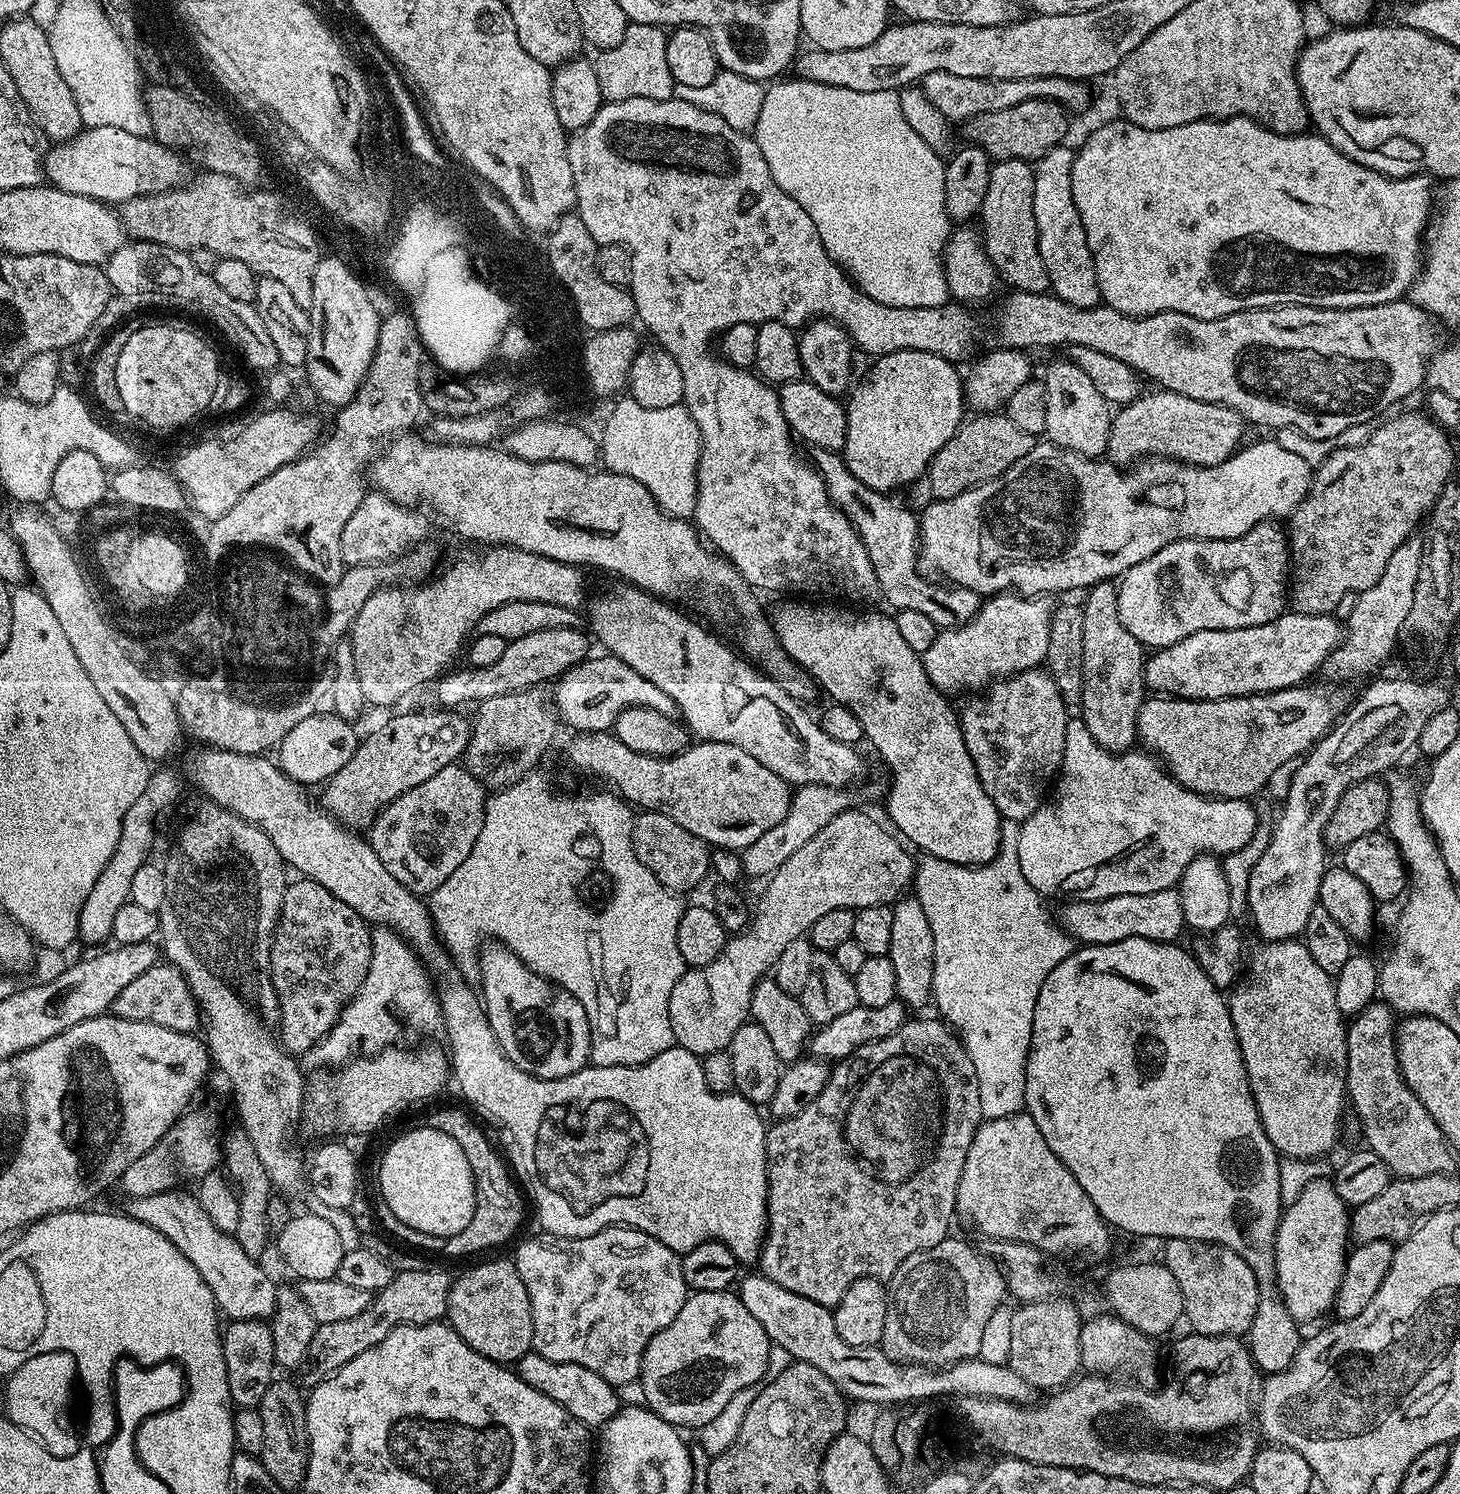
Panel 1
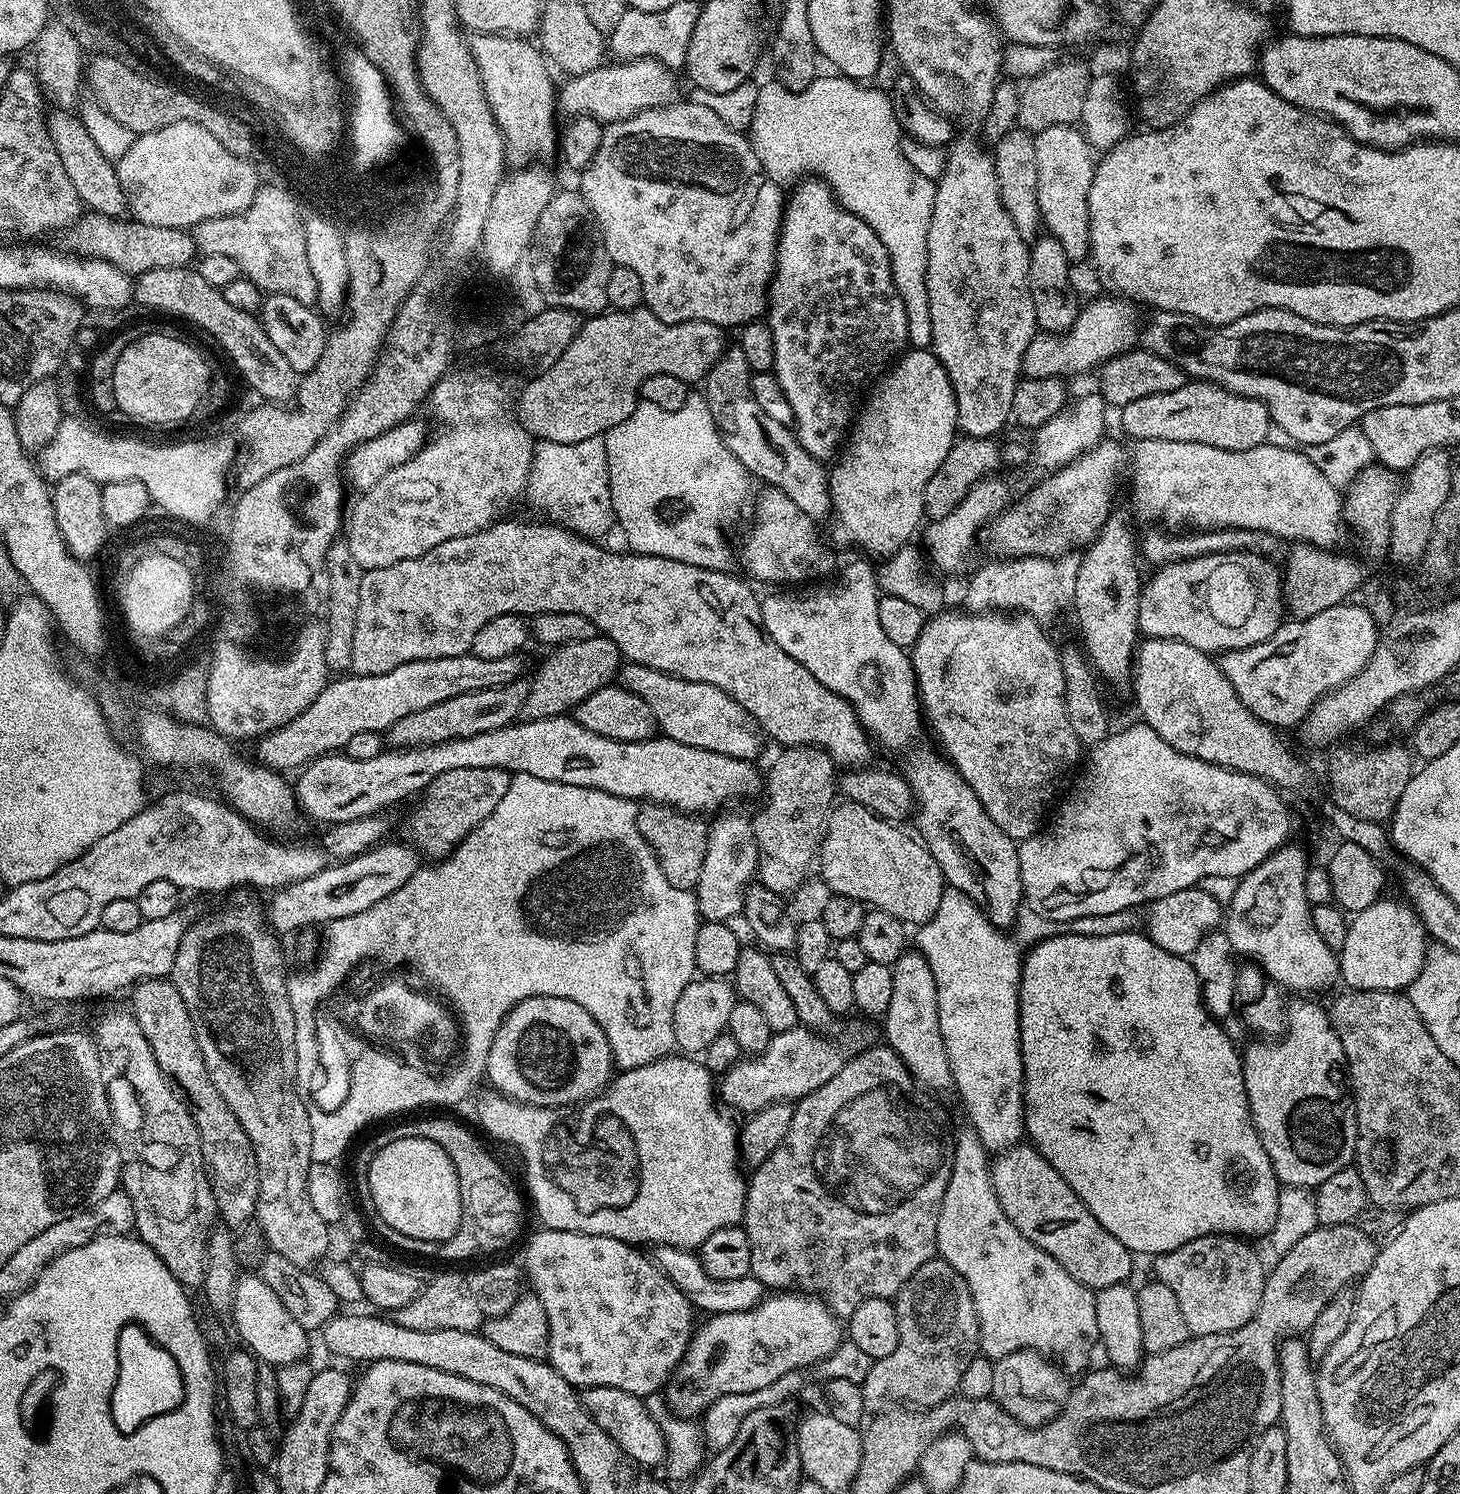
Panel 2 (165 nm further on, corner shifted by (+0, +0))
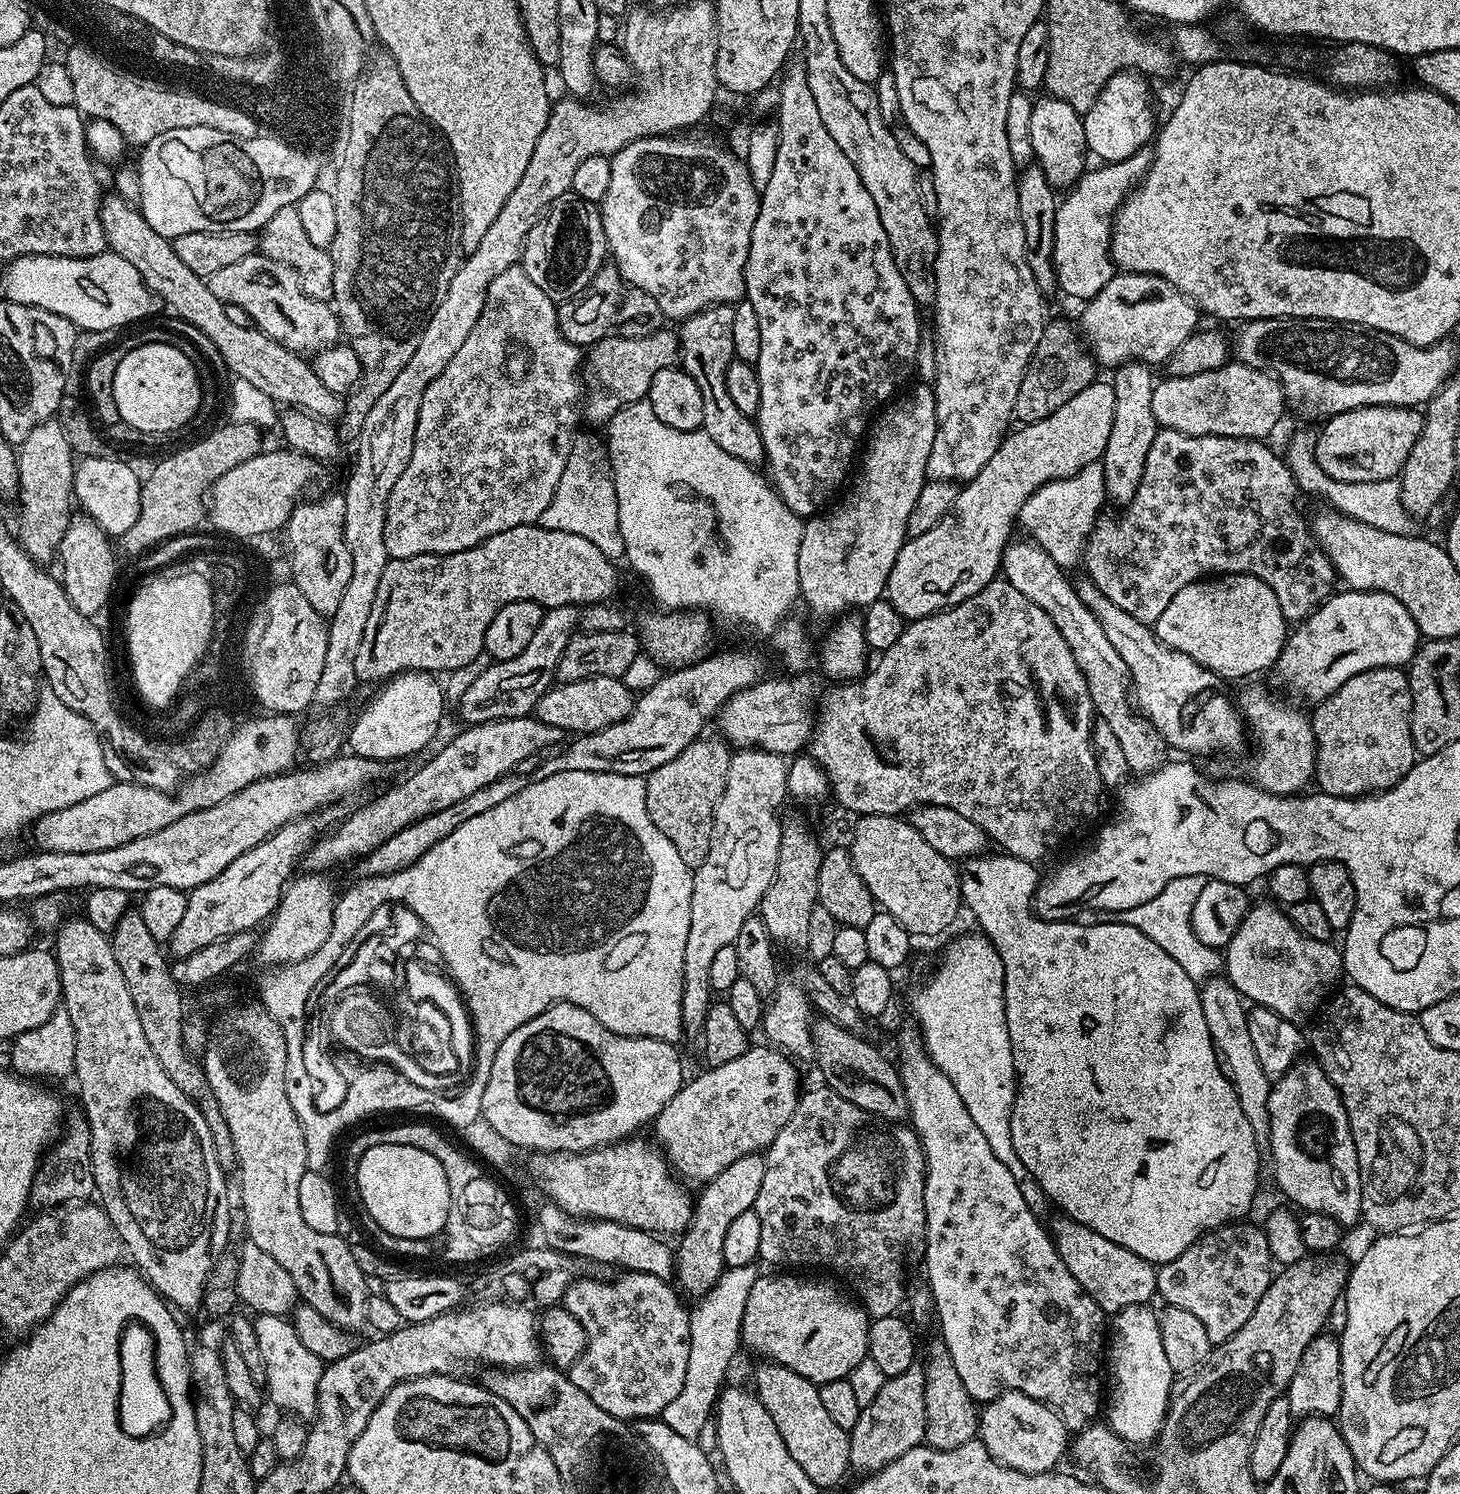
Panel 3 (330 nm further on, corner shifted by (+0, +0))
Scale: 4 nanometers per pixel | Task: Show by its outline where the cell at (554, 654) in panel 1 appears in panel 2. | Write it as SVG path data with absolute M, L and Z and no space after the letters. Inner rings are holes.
M471 652L452 655L450 658L406 662L402 666L394 666L394 670L386 674L341 675L326 685L322 694L318 694L318 698L314 698L314 702L310 702L310 706L306 706L298 718L255 741L255 759L263 767L273 770L303 769L318 756L347 749L354 734L384 734L394 726L394 722L398 722L398 718L406 718L406 714L418 714L418 710L438 705L446 698L508 685L523 673L524 662L521 658L516 653L503 658L486 659Z

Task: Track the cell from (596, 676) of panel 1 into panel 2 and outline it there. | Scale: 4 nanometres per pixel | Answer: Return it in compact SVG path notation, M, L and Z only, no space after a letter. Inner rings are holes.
M625 663L618 673L619 687L638 694L654 713L656 727L667 739L689 744L698 750L710 750L739 760L757 759L761 733L754 727L744 707L718 686L683 680L671 672L659 672L644 664Z

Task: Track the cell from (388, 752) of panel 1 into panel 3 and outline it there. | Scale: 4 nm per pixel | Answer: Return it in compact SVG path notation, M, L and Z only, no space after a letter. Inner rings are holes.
M575 604L547 609L541 624L538 625L538 634L534 634L534 639L527 644L526 650L522 650L522 654L518 654L518 658L489 663L488 667L482 670L482 674L478 674L474 682L470 682L466 694L462 694L458 701L460 716L465 720L463 723L471 726L529 715L542 694L553 687L562 650L566 650L572 637L577 635L580 611Z

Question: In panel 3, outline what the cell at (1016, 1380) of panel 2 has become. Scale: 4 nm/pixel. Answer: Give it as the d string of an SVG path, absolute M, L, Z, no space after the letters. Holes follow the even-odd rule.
M1003 1392L997 1400L987 1401L979 1409L978 1438L999 1464L1019 1472L1050 1472L1070 1448L1068 1427L1058 1414L1041 1400L1021 1392Z

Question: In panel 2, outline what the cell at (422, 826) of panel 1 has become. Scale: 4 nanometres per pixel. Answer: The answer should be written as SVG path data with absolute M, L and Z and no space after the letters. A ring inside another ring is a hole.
M467 767L440 774L424 790L422 800L408 818L409 843L427 859L444 859L498 806L511 777L498 767Z

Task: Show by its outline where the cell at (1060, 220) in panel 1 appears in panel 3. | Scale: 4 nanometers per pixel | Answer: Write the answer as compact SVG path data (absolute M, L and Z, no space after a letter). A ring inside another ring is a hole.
M1047 94L1041 97L1033 103L1030 114L1030 142L1034 146L1034 157L1052 187L1067 190L1084 175L1087 160L1090 160L1086 131L1083 130L1084 117L1074 110L1074 106L1058 98Z

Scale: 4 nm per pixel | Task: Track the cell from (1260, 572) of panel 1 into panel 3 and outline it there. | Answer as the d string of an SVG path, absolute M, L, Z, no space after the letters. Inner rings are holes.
M1238 572L1198 580L1178 590L1178 594L1170 598L1166 610L1162 610L1162 618L1156 620L1154 631L1157 639L1166 647L1189 655L1194 662L1219 676L1221 681L1228 682L1240 680L1243 676L1252 676L1263 668L1271 669L1280 657L1280 651L1284 649L1290 624L1282 606L1278 606L1278 598L1274 598L1274 590L1270 590L1270 586L1266 586L1266 582L1258 578Z

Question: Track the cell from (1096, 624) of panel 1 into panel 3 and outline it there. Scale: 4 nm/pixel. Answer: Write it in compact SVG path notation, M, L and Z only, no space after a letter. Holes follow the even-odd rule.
M1143 362L1121 364L1115 369L1110 383L1114 390L1114 418L1110 438L1102 457L1104 465L1104 494L1109 501L1126 506L1134 498L1142 482L1142 470L1146 466L1146 454L1154 446L1158 425L1152 409L1153 369Z

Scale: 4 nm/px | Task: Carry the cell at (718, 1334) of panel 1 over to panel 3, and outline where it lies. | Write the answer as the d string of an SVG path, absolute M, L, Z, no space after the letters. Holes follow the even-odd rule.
M757 1275L754 1290L750 1290L750 1298L746 1298L746 1310L740 1323L743 1347L753 1348L760 1358L767 1357L771 1363L786 1366L817 1386L851 1377L854 1366L868 1355L870 1323L867 1311L852 1300L843 1300L839 1290L828 1284L815 1284L812 1280L803 1284L796 1276Z

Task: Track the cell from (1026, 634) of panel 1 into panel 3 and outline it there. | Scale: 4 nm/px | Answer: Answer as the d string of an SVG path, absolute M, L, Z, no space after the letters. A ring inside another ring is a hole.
M1097 462L1087 464L1072 476L1061 480L1046 482L1040 489L1034 490L1020 510L1018 524L1024 527L1023 535L1039 543L1042 550L1054 558L1054 562L1063 570L1070 570L1081 563L1084 545L1092 527L1101 515L1100 507L1106 504L1104 494L1104 465Z

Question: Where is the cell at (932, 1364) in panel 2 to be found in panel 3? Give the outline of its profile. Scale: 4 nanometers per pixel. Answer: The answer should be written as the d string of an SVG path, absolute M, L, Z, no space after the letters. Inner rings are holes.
M920 1374L890 1376L870 1406L860 1409L857 1425L850 1432L849 1465L860 1474L875 1474L893 1464L906 1450L924 1443L926 1410L924 1409L924 1377Z

